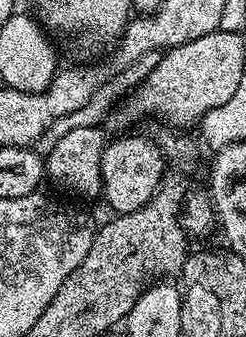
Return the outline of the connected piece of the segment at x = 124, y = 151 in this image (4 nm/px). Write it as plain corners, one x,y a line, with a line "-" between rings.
116,136
105,145
102,152
102,186
103,201
108,201
108,206
116,214
129,214
139,206
155,198
164,178
164,162
166,155
155,141
148,138
124,138
128,136

